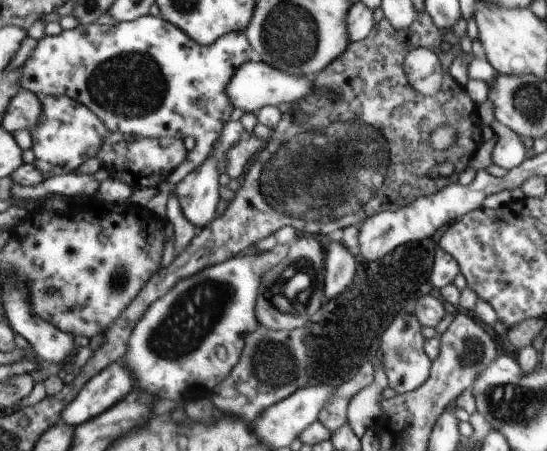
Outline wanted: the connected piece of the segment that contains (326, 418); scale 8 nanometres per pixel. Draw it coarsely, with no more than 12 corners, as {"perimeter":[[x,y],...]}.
{"perimeter":[[372,362],[335,388],[318,421],[337,432],[348,422],[348,404],[374,380]]}

